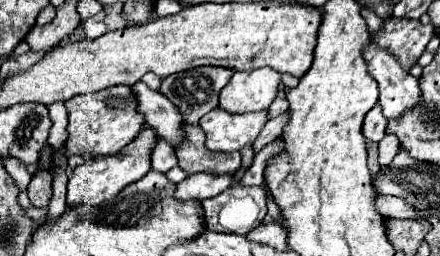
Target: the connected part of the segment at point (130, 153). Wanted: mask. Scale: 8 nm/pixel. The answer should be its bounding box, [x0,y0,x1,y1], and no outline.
[66,128,156,208]

